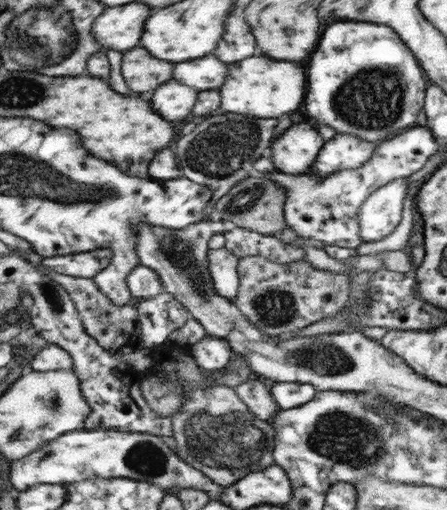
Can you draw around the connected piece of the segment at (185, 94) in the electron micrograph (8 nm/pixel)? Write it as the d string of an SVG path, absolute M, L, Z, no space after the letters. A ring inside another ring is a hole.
M171 80L171 84L163 84L163 88L155 92L151 102L155 104L155 112L159 112L159 116L177 122L177 120L186 120L193 112L197 104L197 96L199 90L189 88L177 80Z

